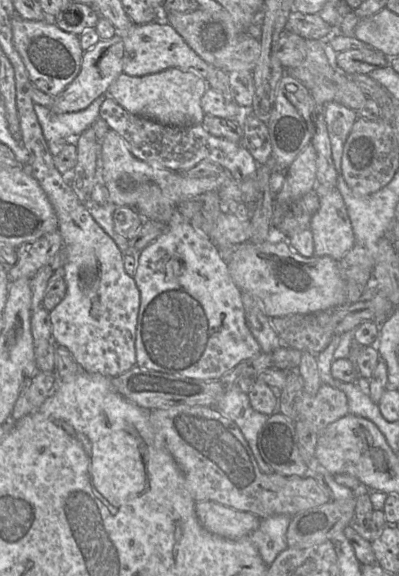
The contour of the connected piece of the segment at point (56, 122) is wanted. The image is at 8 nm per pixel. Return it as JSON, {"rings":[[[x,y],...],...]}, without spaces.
{"rings":[[[101,96],[86,109],[73,113],[57,114],[51,108],[34,103],[34,111],[47,142],[57,138],[74,139],[93,126],[99,118],[99,111],[106,96]]]}

